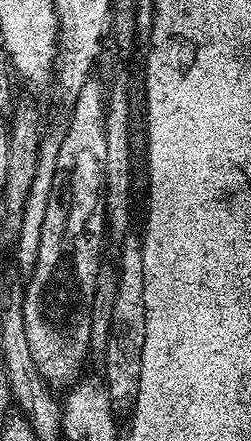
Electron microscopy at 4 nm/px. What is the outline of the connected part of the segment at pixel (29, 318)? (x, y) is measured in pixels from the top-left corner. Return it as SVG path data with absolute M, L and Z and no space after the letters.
M91 77L90 79L84 81L84 89L80 89L80 93L76 101L74 102L73 107L69 110L68 115L70 115L70 124L67 125L66 131L63 130L61 132L62 140L60 141L60 151L59 156L56 160L56 175L55 180L52 182L52 191L51 196L48 200L48 209L47 213L45 214L44 218L44 225L43 225L43 233L40 236L40 247L39 252L36 258L36 265L35 269L31 274L28 276L28 282L25 284L24 287L24 296L22 300L22 308L24 309L24 333L28 333L28 350L32 352L32 361L36 361L36 369L42 375L42 380L46 382L47 387L51 389L59 389L58 387L65 388L67 385L73 385L78 382L79 379L83 378L84 371L82 371L82 366L85 365L86 359L88 360L88 356L90 355L89 349L89 330L92 329L92 303L93 303L93 295L94 290L96 289L97 283L97 273L98 273L98 266L100 264L100 258L98 258L98 254L102 251L102 242L105 239L108 239L108 228L106 225L106 200L104 198L104 188L106 186L106 178L104 177L104 161L108 157L108 137L106 136L106 103L107 103L107 96L104 94L104 87L102 91L102 83L97 77Z

